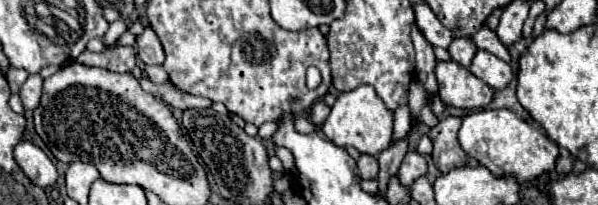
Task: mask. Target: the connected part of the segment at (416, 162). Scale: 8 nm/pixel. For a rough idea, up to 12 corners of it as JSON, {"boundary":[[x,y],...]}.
{"boundary":[[407,151],[399,181],[411,187],[427,173],[427,161],[417,151]]}

